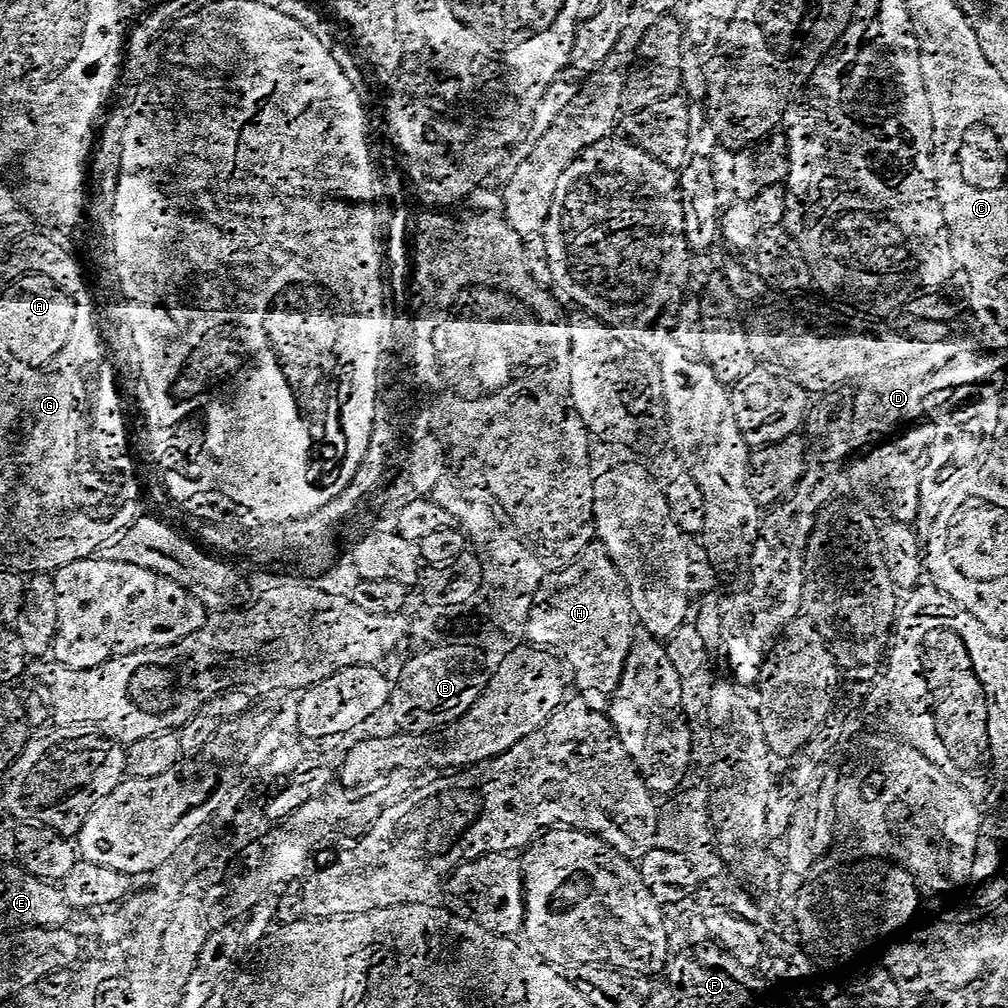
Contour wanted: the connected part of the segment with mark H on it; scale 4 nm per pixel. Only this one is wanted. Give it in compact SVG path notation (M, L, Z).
M604 535L589 536L573 560L541 575L532 603L532 636L563 649L582 683L615 685L624 661L629 627L626 586Z

